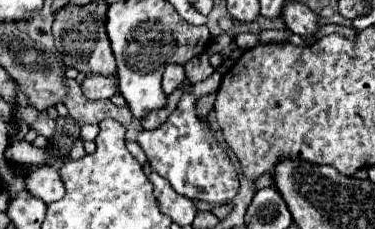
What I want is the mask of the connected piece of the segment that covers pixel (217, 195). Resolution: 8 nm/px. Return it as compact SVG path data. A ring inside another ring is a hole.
M216 70L210 78L198 82L198 84L188 84L178 102L178 108L168 116L168 120L154 130L142 130L136 138L136 142L146 152L150 166L160 176L168 178L172 188L178 194L182 194L190 200L204 200L210 204L230 202L238 194L238 188L240 188L240 180L238 180L234 162L220 148L210 122L202 120L196 112L196 102L202 96L216 94L220 88L220 82L222 82L222 72Z

